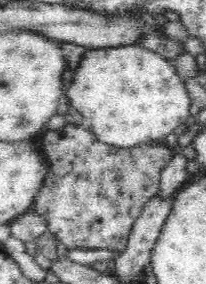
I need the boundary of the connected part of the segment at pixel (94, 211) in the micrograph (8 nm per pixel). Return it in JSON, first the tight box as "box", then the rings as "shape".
{"box":[32,124,174,252],"shape":[[[65,124],[56,131],[46,130],[38,140],[48,164],[49,174],[34,200],[32,212],[47,218],[48,230],[70,250],[77,247],[111,248],[121,252],[142,209],[159,193],[160,172],[174,158],[174,148],[164,143],[116,147],[99,141],[86,125]]]}

